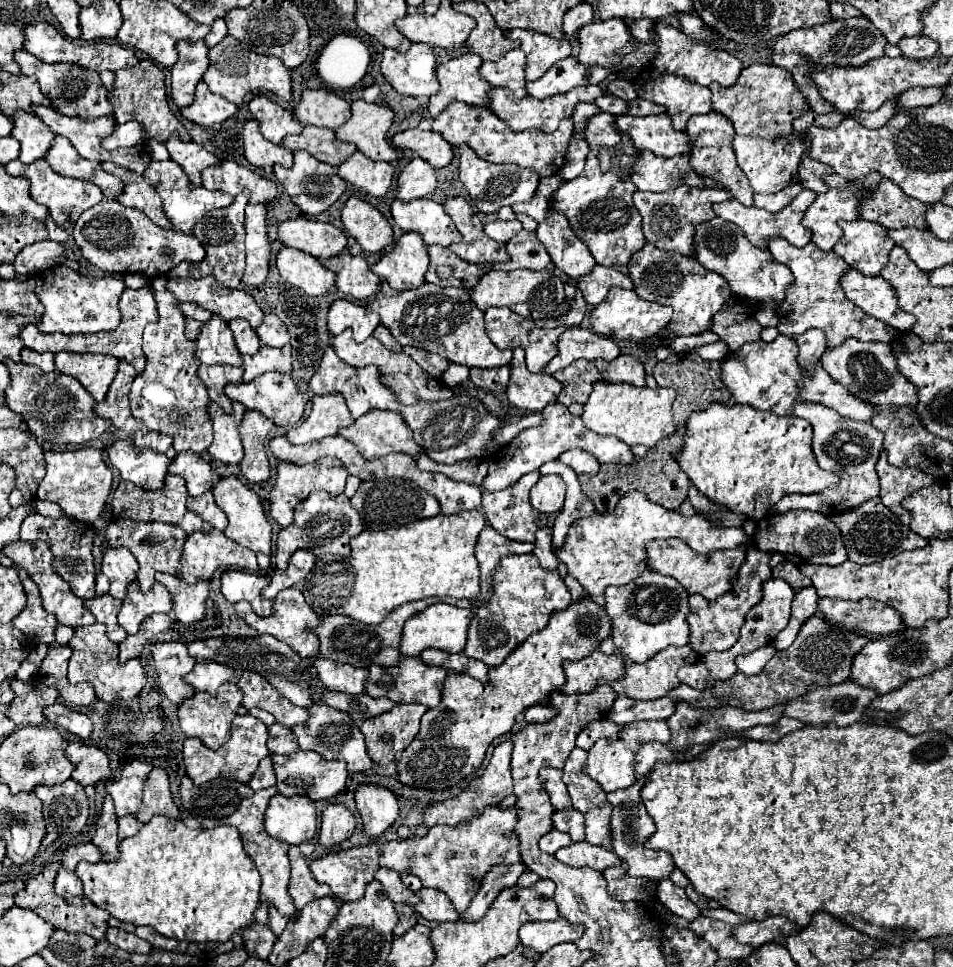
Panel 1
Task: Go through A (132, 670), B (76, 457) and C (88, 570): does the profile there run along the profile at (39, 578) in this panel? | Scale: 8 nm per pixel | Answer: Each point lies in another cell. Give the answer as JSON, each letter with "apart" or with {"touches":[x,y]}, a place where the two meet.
{"A":{"touches":[84,625]},"B":"apart","C":{"touches":[54,566]}}

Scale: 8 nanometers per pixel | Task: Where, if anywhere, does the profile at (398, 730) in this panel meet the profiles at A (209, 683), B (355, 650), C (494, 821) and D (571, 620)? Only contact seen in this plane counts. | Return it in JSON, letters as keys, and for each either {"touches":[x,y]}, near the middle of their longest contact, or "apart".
{"A":"apart","B":"apart","C":"apart","D":{"touches":[414,736]}}

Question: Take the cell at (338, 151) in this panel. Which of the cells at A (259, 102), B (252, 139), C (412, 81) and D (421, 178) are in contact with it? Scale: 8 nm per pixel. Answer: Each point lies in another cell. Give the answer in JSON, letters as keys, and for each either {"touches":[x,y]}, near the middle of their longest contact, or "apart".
{"A":{"touches":[292,134]},"B":{"touches":[286,147]},"C":"apart","D":"apart"}

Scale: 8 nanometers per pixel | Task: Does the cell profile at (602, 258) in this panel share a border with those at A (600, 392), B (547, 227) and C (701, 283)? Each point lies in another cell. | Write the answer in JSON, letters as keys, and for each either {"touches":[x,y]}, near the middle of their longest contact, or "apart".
{"A":"apart","B":{"touches":[574,233]},"C":{"touches":[632,256]}}

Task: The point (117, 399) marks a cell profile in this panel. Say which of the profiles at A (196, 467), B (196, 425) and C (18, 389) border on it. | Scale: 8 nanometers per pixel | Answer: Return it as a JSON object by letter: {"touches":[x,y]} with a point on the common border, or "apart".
{"A":"apart","B":{"touches":[129,401]},"C":{"touches":[99,415]}}

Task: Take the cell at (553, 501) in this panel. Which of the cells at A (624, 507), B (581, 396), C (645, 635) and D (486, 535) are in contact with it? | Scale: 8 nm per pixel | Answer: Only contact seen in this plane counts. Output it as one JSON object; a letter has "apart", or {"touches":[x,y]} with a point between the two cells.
{"A":"apart","B":"apart","C":"apart","D":"apart"}

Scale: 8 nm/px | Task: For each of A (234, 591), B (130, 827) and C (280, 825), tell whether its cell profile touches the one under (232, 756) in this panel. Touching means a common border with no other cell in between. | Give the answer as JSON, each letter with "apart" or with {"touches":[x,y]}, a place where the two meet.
{"A":"apart","B":"apart","C":"apart"}

